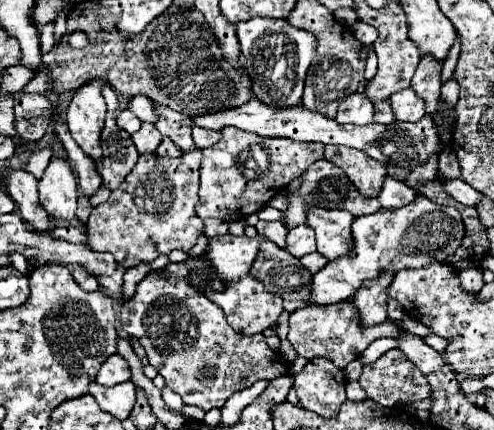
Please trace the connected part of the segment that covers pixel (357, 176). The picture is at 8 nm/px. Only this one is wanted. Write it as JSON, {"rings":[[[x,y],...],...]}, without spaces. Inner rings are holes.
{"rings":[[[324,146],[324,160],[342,168],[364,198],[376,198],[380,194],[382,182],[388,174],[382,162],[346,146]]]}

